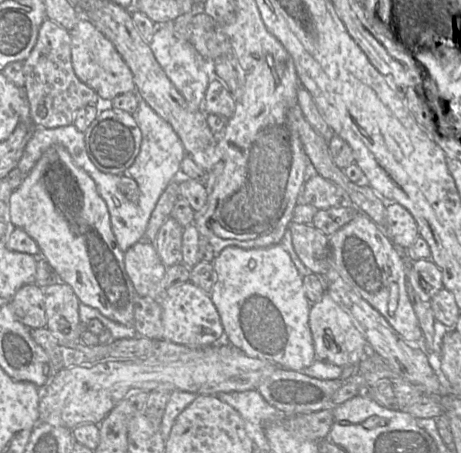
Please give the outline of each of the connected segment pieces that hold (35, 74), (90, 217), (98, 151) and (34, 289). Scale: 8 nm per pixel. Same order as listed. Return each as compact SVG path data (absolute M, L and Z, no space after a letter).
M47 18L39 28L35 46L23 61L23 73L25 84L22 90L29 103L35 127L56 128L70 125L80 108L101 103L98 94L80 81L73 70L69 31Z
M59 144L49 147L21 185L7 198L7 222L23 229L40 249L57 280L68 284L82 304L97 309L104 317L122 324L133 325L135 289L125 270L124 252L112 231L107 205L97 191L94 180L75 164L67 149Z
M102 105L98 115L84 133L85 147L92 163L104 173L121 176L135 161L142 133L134 114Z
M35 283L24 285L8 302L15 317L29 329L46 327L45 298L42 287Z

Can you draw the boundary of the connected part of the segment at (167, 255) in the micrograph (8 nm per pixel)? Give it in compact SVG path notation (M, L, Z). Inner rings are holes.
M169 217L159 229L154 246L166 267L182 262L183 229L173 217Z

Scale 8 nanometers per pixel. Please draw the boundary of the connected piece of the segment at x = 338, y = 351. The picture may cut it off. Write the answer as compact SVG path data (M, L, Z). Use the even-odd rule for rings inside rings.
M324 293L320 301L311 305L309 326L316 359L344 367L359 363L371 351L362 332L353 324L350 316L328 293Z

